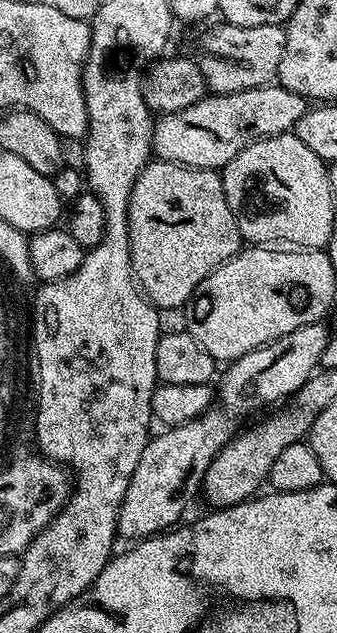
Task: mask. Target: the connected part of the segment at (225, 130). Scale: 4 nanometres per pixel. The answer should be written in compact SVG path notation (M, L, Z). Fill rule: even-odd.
M274 82L264 88L252 88L228 94L206 94L187 110L164 113L153 125L153 156L188 168L224 169L249 144L266 136L292 132L295 122L303 118L305 97Z

